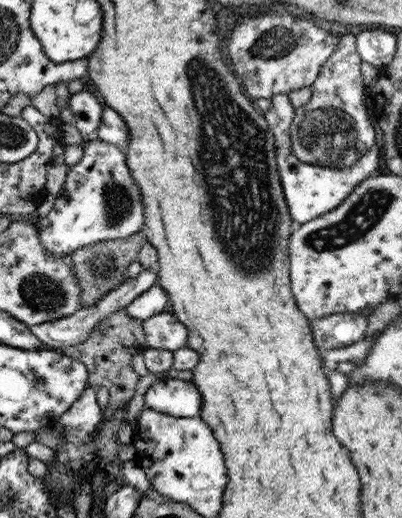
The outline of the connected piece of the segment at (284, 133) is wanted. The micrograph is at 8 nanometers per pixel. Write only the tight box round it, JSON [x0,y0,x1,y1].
[264,94,379,225]

